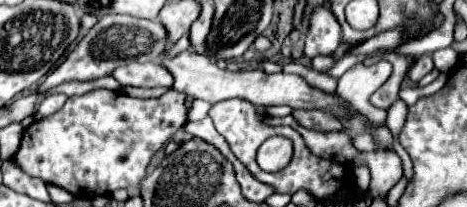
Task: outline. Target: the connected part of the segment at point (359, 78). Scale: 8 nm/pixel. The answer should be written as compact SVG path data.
M356 63L338 79L336 93L350 101L372 123L384 123L386 111L372 107L368 97L390 77L390 71L392 67L388 63L376 63L370 67Z

